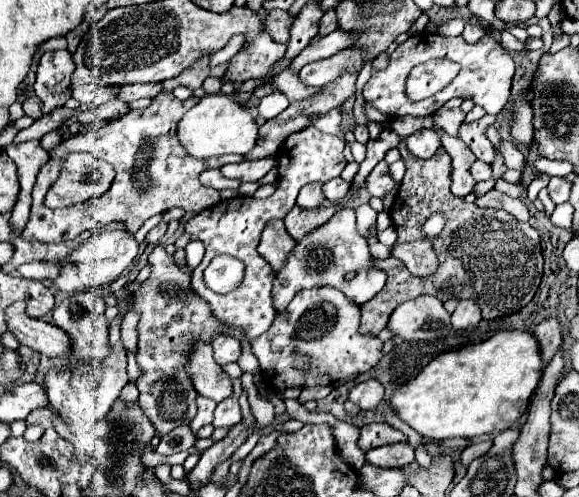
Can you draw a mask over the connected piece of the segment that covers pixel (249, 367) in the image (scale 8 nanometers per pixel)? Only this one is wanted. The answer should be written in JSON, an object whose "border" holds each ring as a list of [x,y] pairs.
{"border":[[[156,246],[152,250],[148,262],[152,264],[152,274],[142,284],[142,288],[134,292],[134,308],[142,314],[138,324],[140,340],[136,352],[136,362],[142,374],[136,380],[136,386],[140,390],[140,406],[144,414],[152,420],[156,434],[166,436],[174,428],[190,424],[192,418],[196,416],[198,392],[196,388],[192,388],[192,380],[184,368],[192,344],[196,344],[198,340],[208,344],[218,334],[234,336],[242,344],[240,368],[250,374],[260,372],[260,368],[256,356],[250,352],[248,340],[244,340],[244,332],[240,332],[240,328],[228,328],[226,324],[220,324],[220,320],[212,316],[212,308],[208,308],[208,302],[200,300],[200,296],[192,292],[190,266],[178,266],[174,256],[166,254],[162,246]]]}

